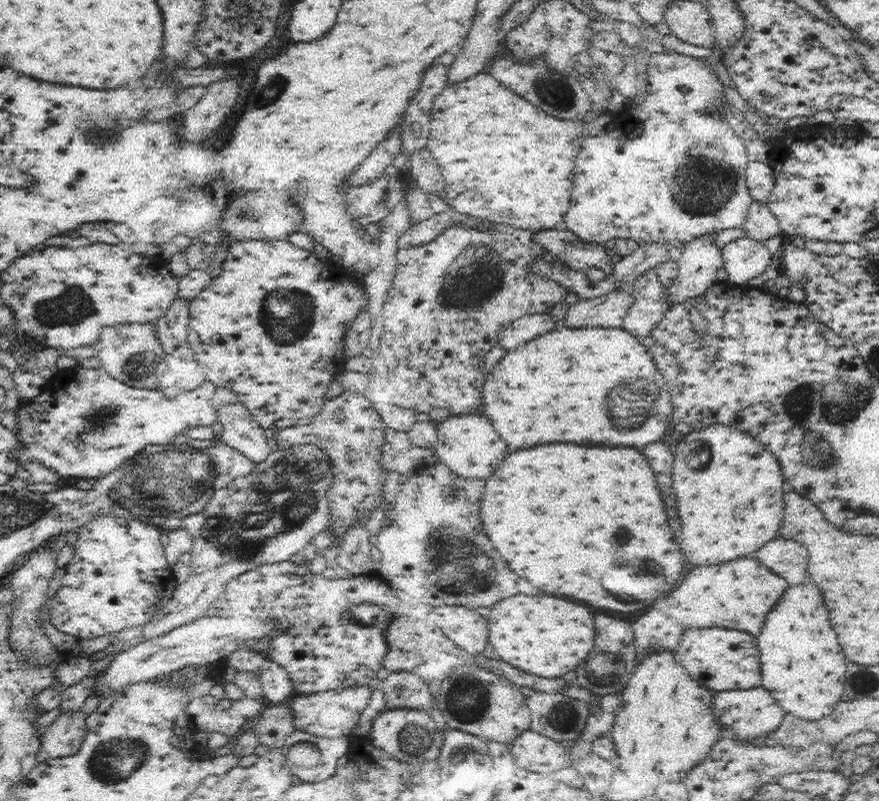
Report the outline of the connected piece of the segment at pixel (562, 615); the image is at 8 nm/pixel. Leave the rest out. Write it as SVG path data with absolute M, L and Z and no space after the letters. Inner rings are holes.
M512 596L494 604L494 608L485 615L488 623L488 658L492 661L490 654L494 648L500 660L516 666L518 670L548 678L542 682L534 680L535 684L563 682L562 674L574 670L594 646L594 614L586 606L568 598Z

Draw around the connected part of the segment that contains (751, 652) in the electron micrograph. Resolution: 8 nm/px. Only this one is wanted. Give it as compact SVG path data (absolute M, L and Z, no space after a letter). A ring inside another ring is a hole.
M693 628L684 632L674 653L675 660L696 683L718 692L760 687L760 652L748 632L738 632L736 628Z

